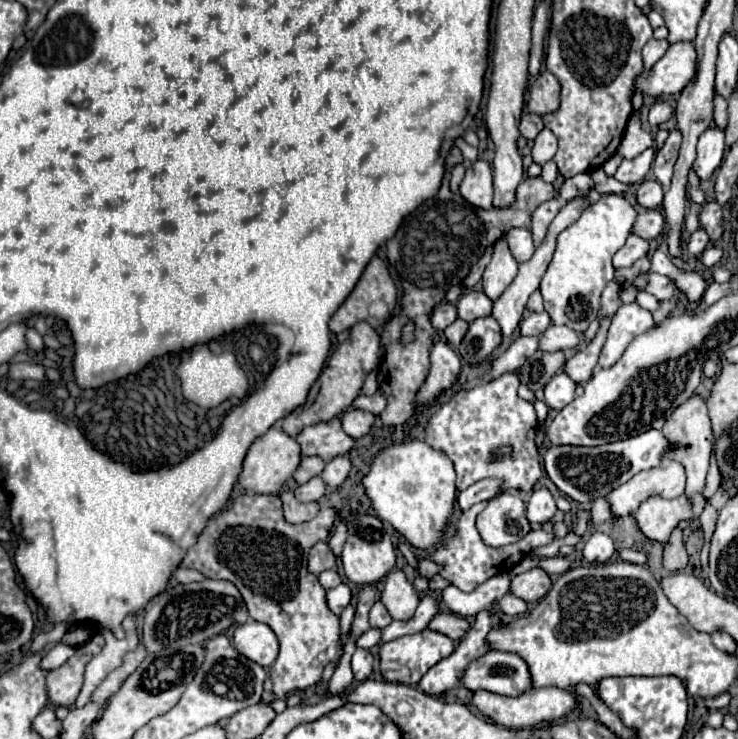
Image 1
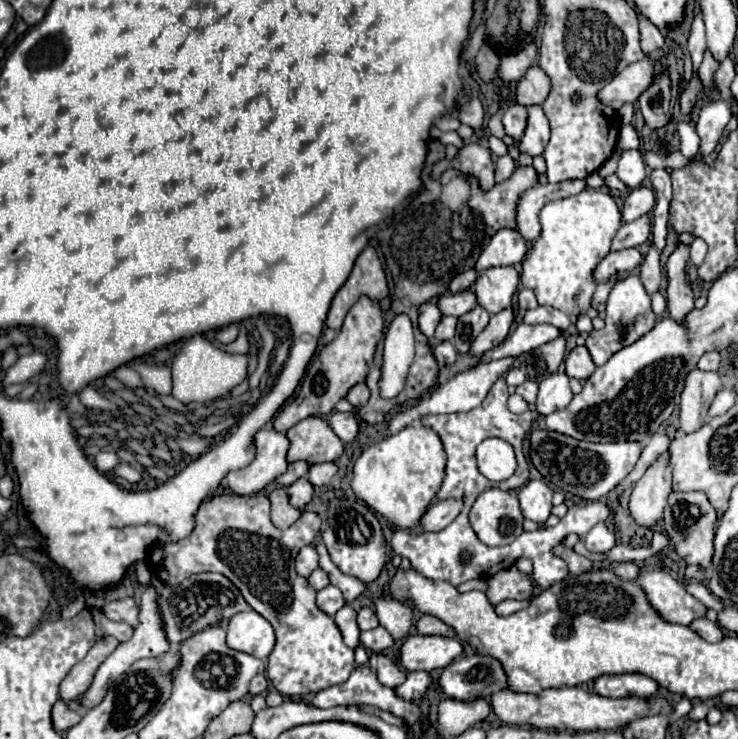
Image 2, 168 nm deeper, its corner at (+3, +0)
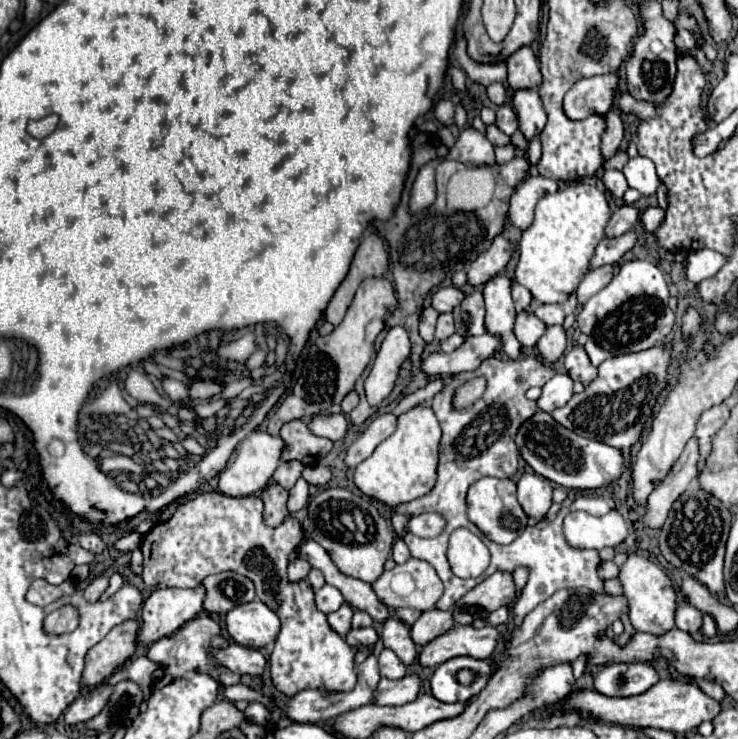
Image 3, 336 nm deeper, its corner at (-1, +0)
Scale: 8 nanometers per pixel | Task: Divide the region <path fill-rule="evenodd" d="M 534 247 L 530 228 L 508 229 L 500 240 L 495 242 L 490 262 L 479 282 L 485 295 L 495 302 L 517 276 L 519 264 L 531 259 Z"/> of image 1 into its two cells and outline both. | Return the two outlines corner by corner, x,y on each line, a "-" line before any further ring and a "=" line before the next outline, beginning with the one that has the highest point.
511,228
501,238
509,246
509,251
518,264
531,259
534,255
534,247
530,228
=
500,239
494,244
494,251
490,262
483,272
482,281
479,282
481,290
485,295
495,302
499,296
503,295
507,287
517,276
519,264
509,251
509,246

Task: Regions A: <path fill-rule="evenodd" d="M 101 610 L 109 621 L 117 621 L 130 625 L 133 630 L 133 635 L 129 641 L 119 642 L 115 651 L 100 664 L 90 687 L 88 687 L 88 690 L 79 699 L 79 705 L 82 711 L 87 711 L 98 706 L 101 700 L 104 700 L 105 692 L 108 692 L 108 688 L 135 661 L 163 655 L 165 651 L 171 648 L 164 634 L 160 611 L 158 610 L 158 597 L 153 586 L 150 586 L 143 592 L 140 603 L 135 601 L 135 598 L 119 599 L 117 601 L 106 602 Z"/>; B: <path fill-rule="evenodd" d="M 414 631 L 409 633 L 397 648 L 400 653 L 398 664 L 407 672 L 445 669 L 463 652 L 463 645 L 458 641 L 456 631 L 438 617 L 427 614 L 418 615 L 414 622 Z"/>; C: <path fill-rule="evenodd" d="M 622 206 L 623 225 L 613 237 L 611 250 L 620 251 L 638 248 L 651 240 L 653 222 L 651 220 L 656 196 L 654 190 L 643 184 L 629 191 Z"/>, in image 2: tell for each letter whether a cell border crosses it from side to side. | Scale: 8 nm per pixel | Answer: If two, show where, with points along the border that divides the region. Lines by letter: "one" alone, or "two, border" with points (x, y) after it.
A: two, border (140, 603), (138, 621), (134, 630)
B: two, border (414, 632), (419, 634), (440, 634), (456, 638)
C: two, border (651, 214), (641, 214), (623, 223)

